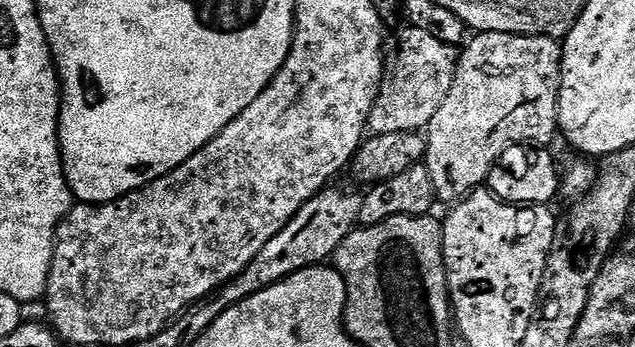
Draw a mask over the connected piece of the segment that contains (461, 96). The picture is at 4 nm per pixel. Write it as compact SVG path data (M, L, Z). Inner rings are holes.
M484 32L474 38L476 40L471 45L468 43L462 49L464 52L458 53L457 63L453 69L455 80L451 83L451 89L445 94L445 102L441 102L441 110L437 110L437 114L433 114L433 122L429 122L425 129L427 138L425 163L429 170L429 178L433 178L435 198L440 205L454 206L460 200L464 200L470 192L482 189L486 185L487 175L491 172L491 167L499 160L499 155L512 144L534 142L539 146L550 145L549 142L554 136L557 136L559 127L559 83L563 77L563 49L560 41L550 36L514 36L508 32Z

